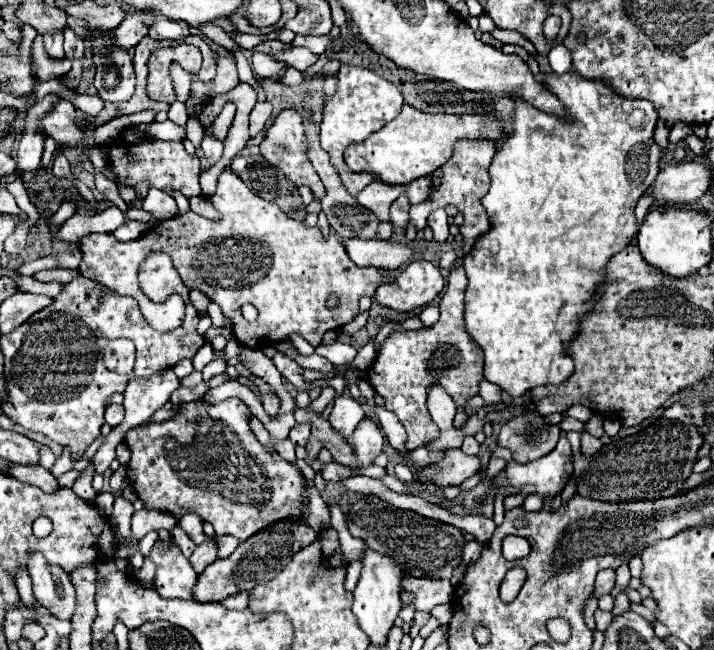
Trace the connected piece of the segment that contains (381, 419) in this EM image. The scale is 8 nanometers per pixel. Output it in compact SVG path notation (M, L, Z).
M374 407L374 413L376 413L376 417L378 417L378 423L380 423L384 435L388 437L388 443L390 443L396 451L400 451L400 453L404 453L404 455L410 455L410 451L406 449L406 429L404 429L404 425L398 421L398 417L396 417L394 413L390 413L388 409L382 409L382 407Z

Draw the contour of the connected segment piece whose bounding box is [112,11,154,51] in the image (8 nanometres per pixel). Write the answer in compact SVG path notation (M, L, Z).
M132 11L132 13L128 13L126 17L124 17L124 21L114 29L114 33L112 33L112 39L114 39L114 43L118 45L118 47L124 47L124 51L130 51L142 37L146 37L148 35L148 21L150 19L154 19L154 15L152 13L136 13L136 11Z

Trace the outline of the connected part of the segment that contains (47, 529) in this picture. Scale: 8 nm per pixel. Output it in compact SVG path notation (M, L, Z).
M41 516L33 523L32 530L34 535L38 538L43 538L51 532L51 521L45 517Z

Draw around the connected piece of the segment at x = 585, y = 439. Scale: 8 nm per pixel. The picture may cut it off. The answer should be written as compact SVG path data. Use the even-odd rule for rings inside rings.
M582 433L582 439L580 439L580 443L582 443L582 455L586 455L586 457L590 457L590 455L598 453L603 445L600 439L592 437L590 433Z

